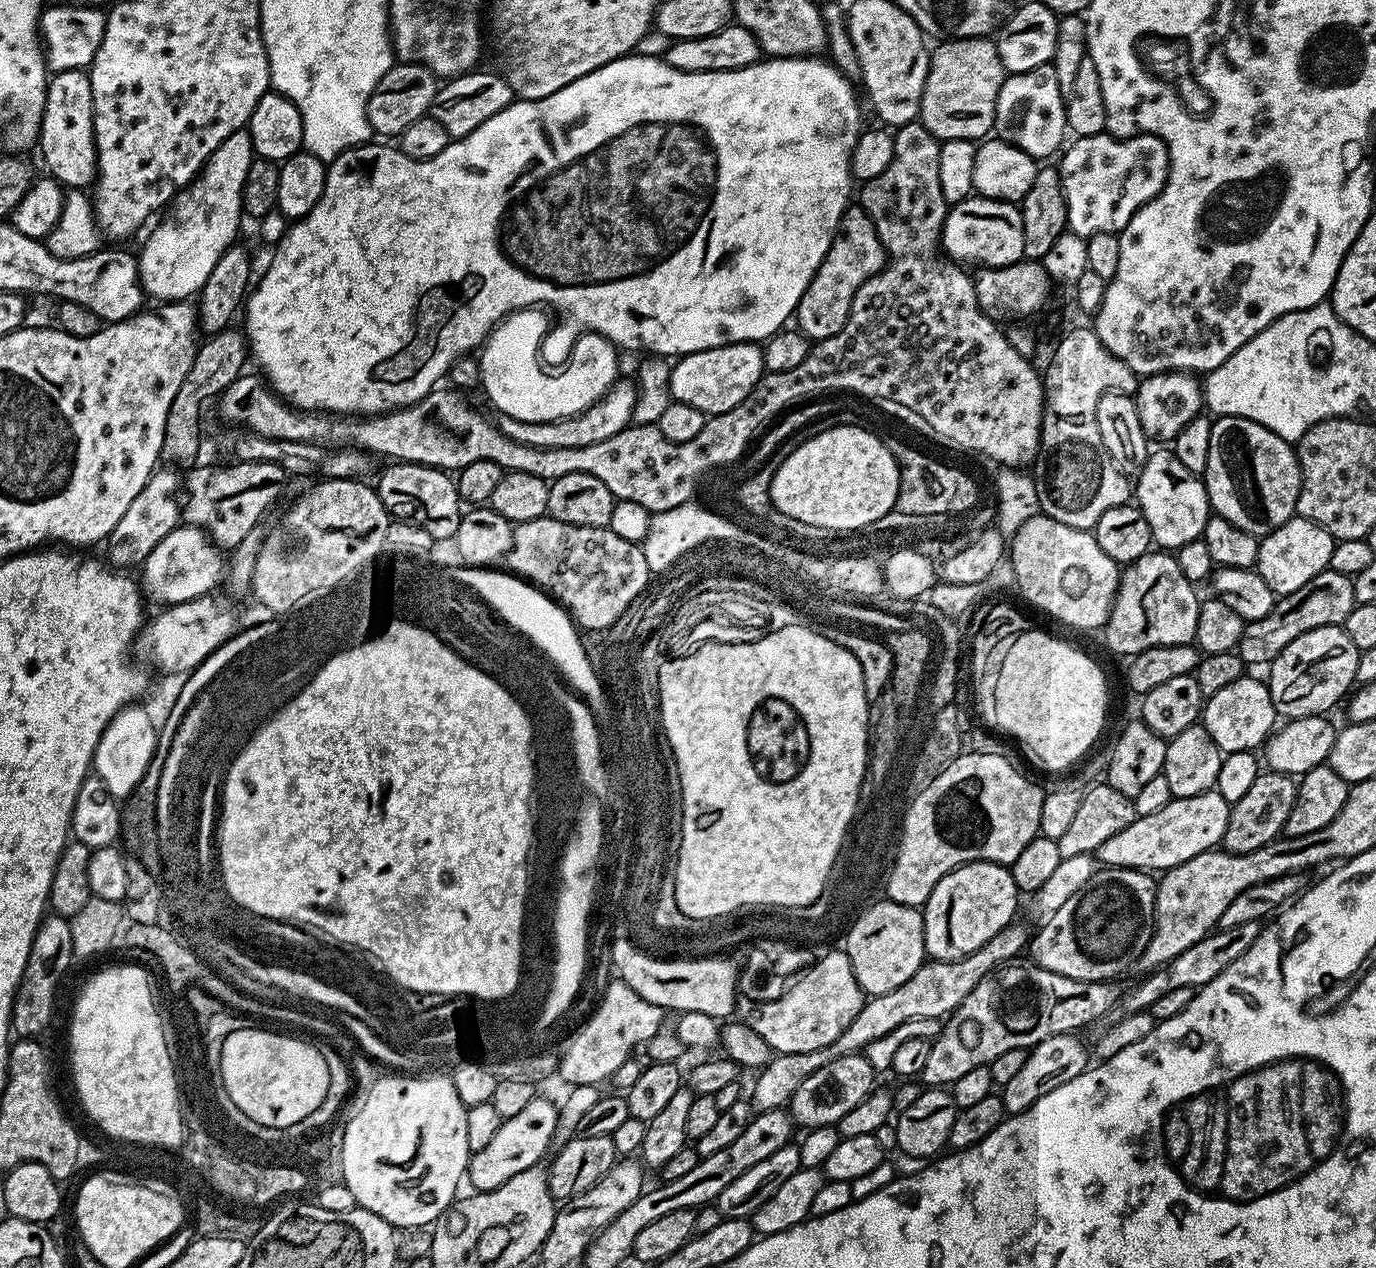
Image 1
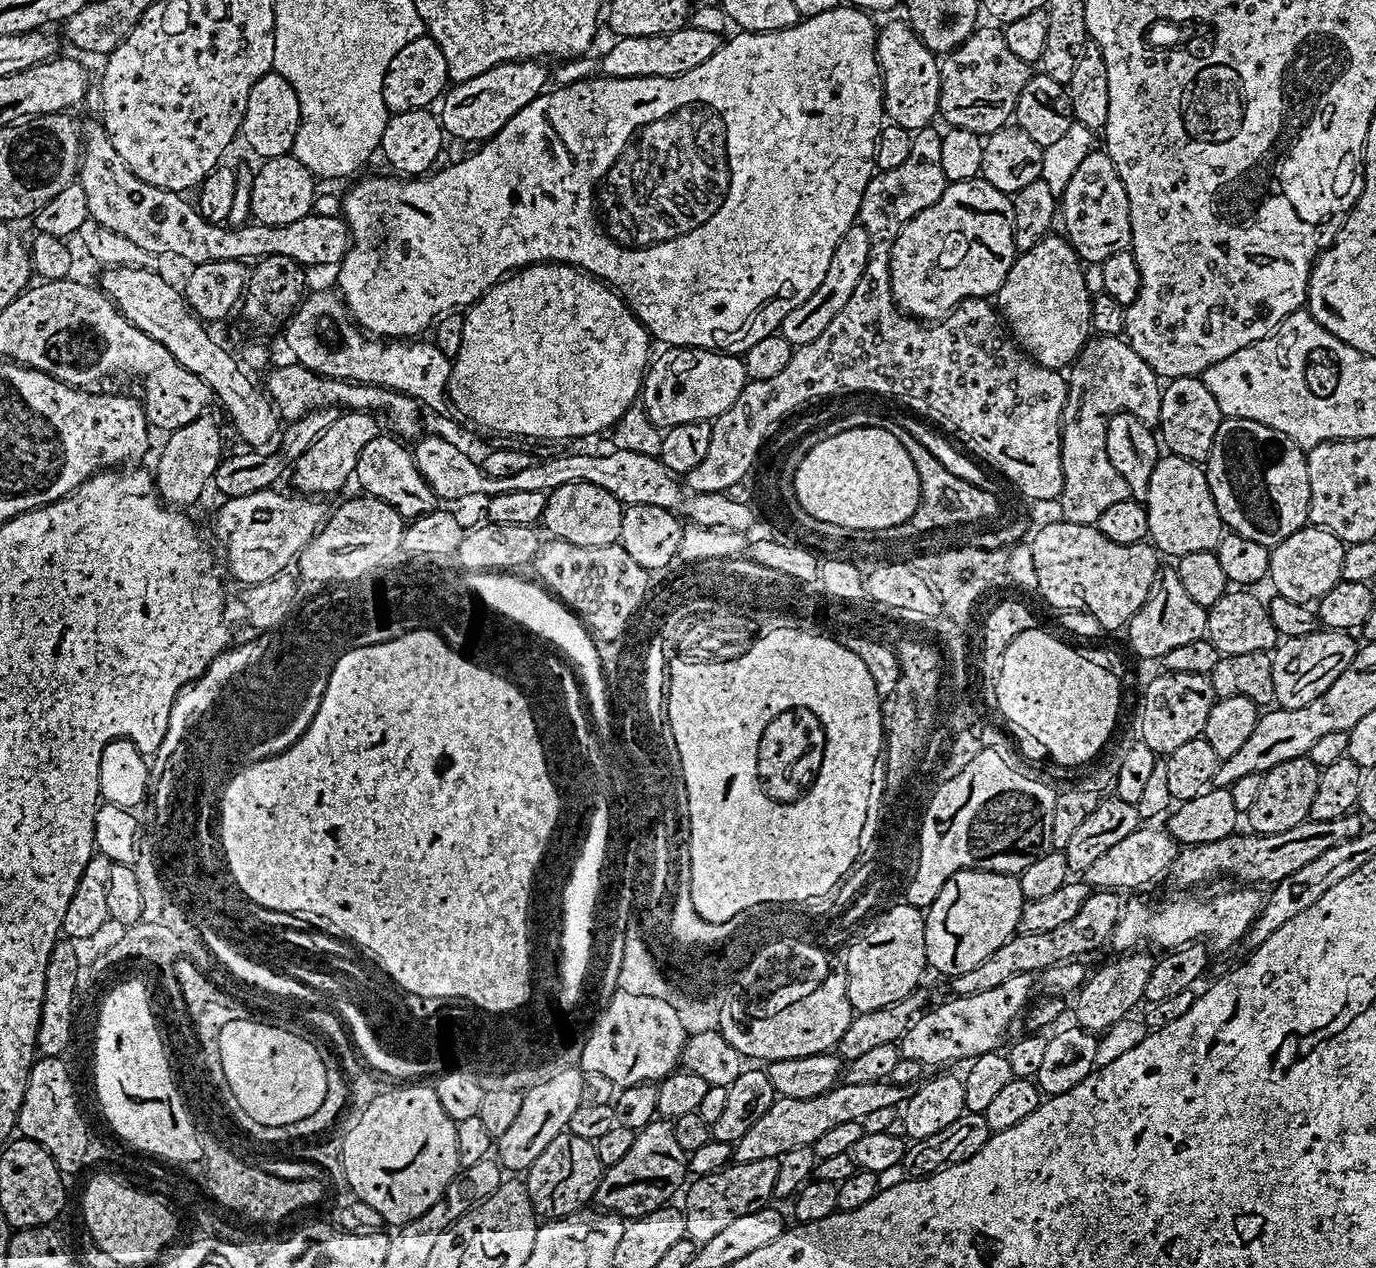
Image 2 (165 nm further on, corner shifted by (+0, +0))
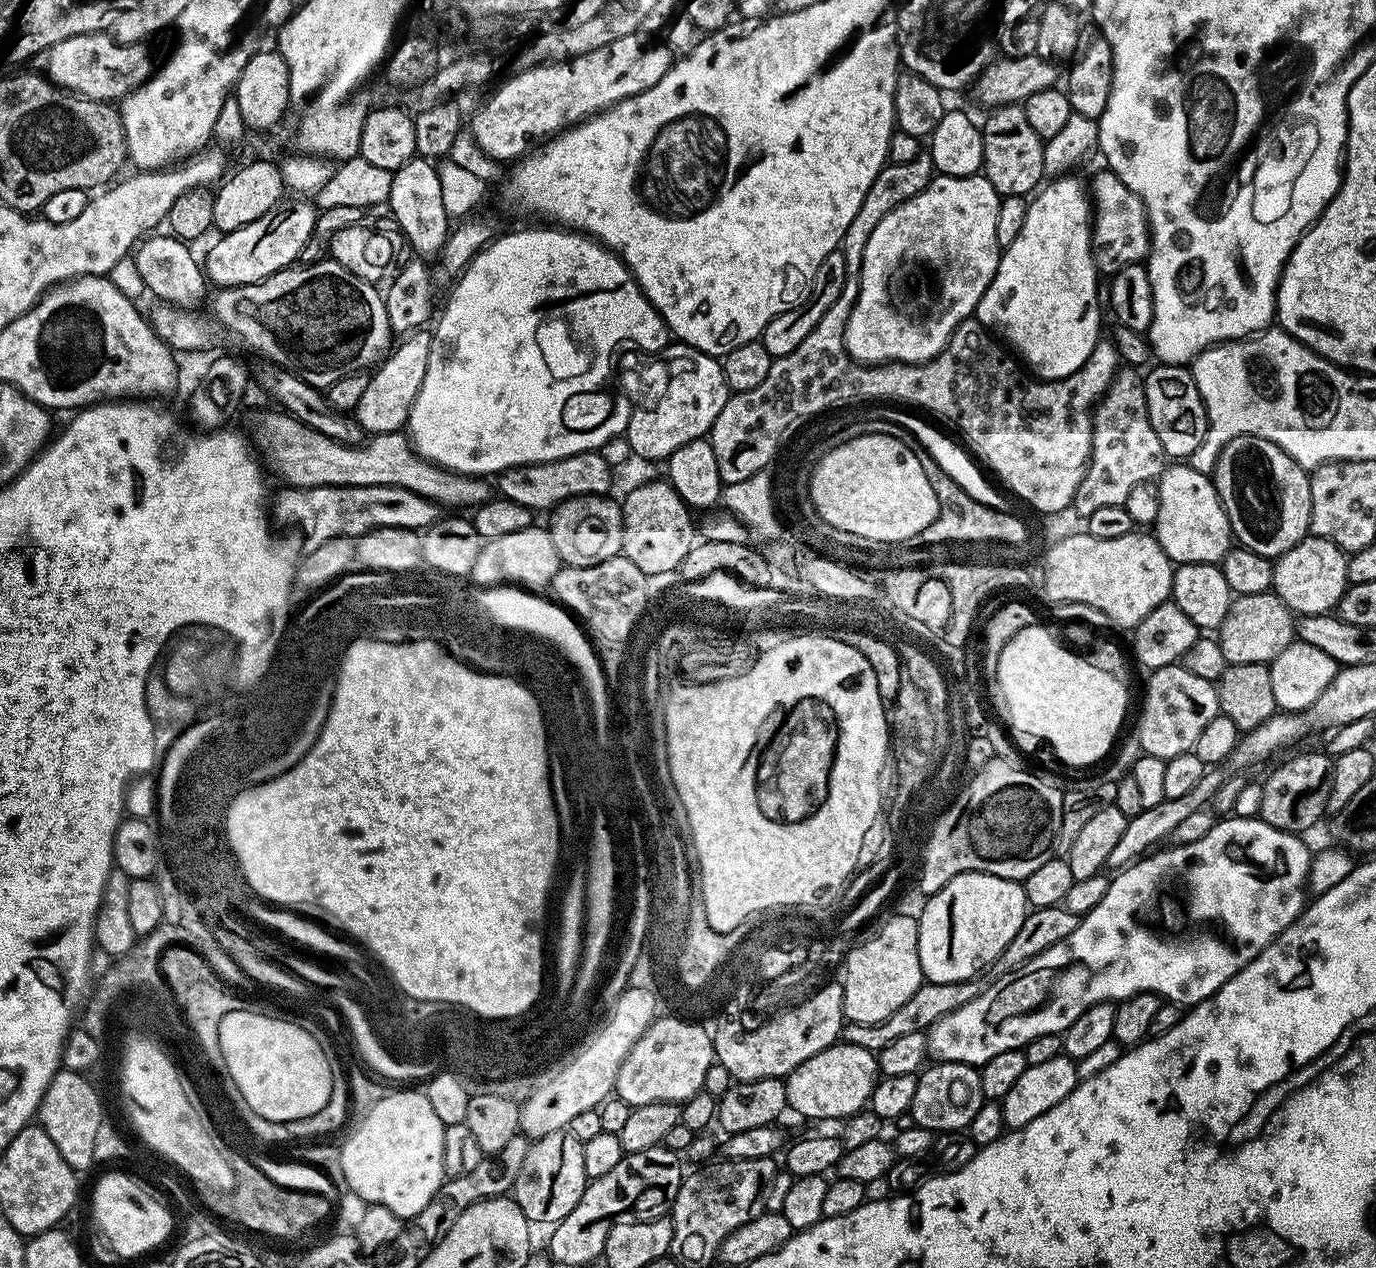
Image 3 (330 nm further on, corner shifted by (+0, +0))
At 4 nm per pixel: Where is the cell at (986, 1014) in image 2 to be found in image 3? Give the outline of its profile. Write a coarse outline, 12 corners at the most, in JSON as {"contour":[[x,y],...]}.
{"contour":[[1262,819],[1153,851],[927,1029],[979,1066],[1090,1006],[1215,994],[1304,911]]}

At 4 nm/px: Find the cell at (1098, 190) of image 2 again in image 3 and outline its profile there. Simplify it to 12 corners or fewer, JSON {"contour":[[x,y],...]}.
{"contour":[[1111,170],[1090,184],[1101,273],[1141,263],[1148,212]]}

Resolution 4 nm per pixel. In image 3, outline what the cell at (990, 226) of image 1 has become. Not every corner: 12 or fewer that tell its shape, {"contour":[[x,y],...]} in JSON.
{"contour":[[936,174],[874,228],[852,359],[924,364],[1000,265],[996,187]]}

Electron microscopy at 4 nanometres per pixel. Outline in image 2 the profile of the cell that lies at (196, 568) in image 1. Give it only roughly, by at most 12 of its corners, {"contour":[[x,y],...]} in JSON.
{"contour":[[271,487],[227,497],[216,536],[240,586],[287,573],[329,518]]}

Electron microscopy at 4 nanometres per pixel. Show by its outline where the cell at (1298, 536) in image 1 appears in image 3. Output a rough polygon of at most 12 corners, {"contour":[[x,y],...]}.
{"contour":[[1305,536],[1275,557],[1271,591],[1300,616],[1331,613],[1348,556]]}

